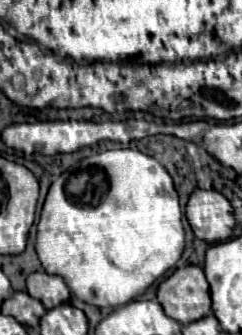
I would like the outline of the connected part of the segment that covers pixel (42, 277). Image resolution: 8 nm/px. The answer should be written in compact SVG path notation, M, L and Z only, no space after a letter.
M33 272L27 278L27 294L41 300L47 310L69 302L69 288L61 276L51 276L45 272Z

